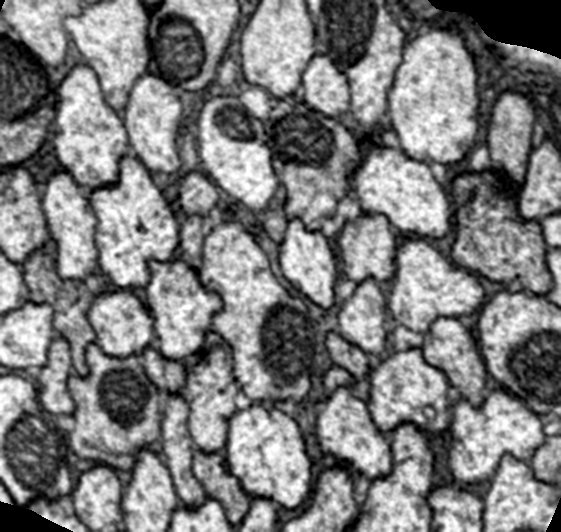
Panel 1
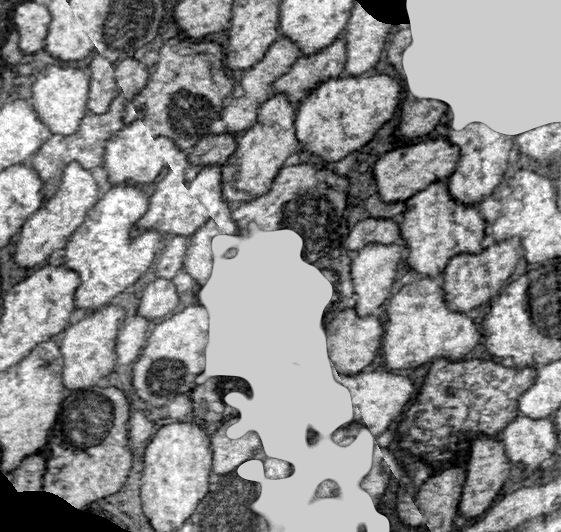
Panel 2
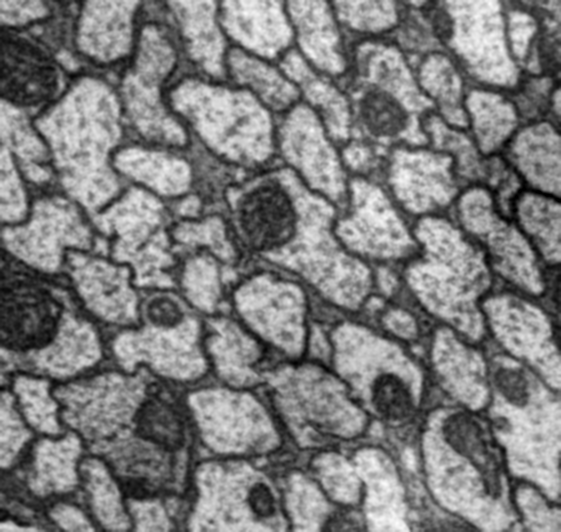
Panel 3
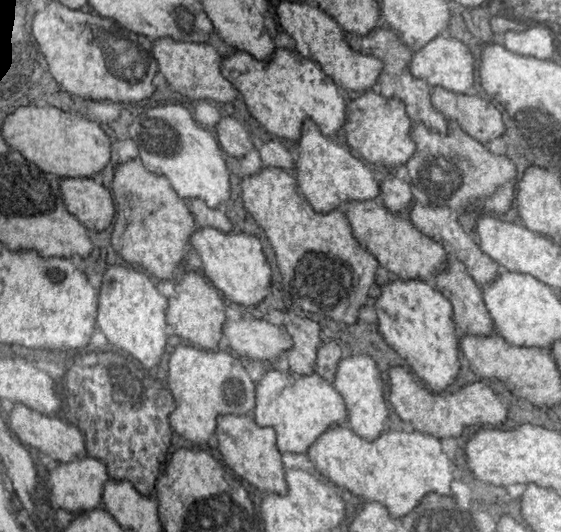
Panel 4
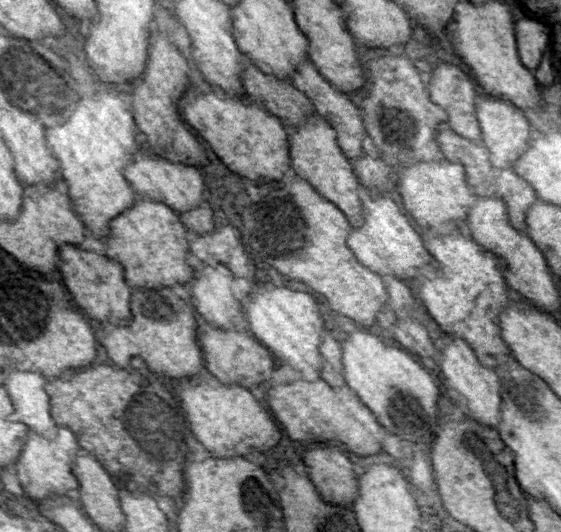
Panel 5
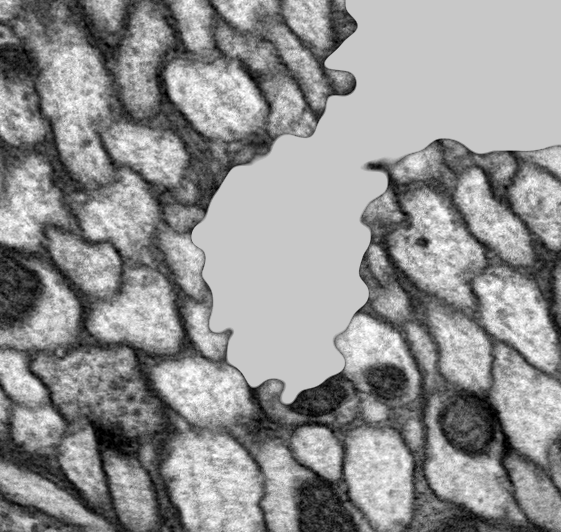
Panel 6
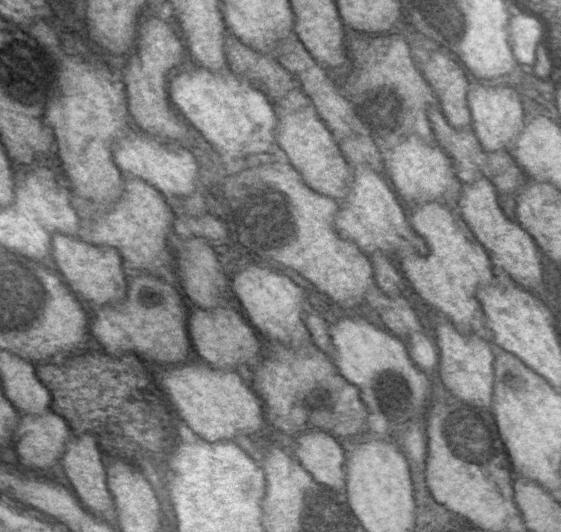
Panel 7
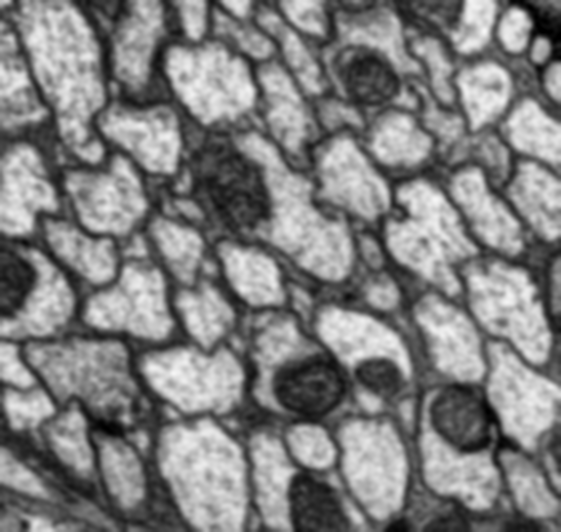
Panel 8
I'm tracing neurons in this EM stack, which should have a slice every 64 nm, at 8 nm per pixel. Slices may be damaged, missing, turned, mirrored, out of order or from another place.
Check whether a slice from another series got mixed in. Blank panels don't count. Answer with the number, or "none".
none

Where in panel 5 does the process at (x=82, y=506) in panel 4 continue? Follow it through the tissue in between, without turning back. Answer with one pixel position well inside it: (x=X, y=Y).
(x=45, y=467)

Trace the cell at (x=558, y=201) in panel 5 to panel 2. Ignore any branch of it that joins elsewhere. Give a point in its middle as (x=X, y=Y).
(x=14, y=131)

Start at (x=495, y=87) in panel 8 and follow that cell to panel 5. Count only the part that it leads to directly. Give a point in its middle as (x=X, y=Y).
(x=506, y=134)

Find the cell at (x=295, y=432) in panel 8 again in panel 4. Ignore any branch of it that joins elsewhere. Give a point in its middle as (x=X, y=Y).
(x=90, y=200)

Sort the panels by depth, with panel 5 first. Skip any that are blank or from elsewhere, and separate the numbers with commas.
5, 3, 4, 7, 2, 6, 1, 8

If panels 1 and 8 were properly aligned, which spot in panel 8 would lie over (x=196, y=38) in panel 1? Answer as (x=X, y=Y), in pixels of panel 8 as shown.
(x=451, y=439)

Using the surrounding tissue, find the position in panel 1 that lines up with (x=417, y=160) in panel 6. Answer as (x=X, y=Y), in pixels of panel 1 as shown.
(x=113, y=305)

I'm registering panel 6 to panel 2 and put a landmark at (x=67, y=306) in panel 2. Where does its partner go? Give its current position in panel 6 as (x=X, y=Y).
(x=487, y=314)

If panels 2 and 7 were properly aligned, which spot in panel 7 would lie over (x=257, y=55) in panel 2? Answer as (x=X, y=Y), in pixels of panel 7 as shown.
(x=310, y=44)

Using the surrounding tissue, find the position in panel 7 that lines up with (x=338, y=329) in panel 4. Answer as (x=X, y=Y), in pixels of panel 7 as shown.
(x=224, y=202)

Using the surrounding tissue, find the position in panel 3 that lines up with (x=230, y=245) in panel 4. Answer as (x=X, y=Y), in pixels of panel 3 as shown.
(x=287, y=309)

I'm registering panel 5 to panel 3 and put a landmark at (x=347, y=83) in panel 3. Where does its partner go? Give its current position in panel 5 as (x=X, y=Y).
(x=357, y=91)

